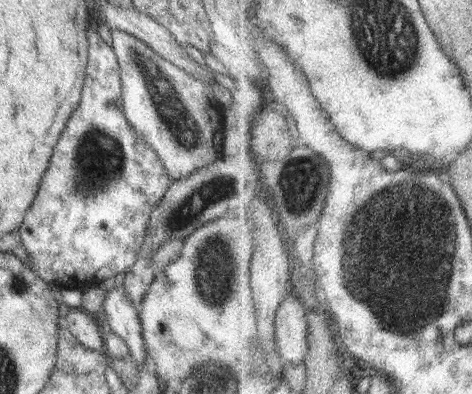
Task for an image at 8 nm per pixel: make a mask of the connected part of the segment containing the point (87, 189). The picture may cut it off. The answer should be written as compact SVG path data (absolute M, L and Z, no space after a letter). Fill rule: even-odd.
M91 26L86 29L89 61L76 111L62 131L39 191L19 226L20 241L29 254L29 267L52 286L94 285L128 272L137 261L148 221L172 184L159 156L131 127L123 112L121 70L117 56Z

